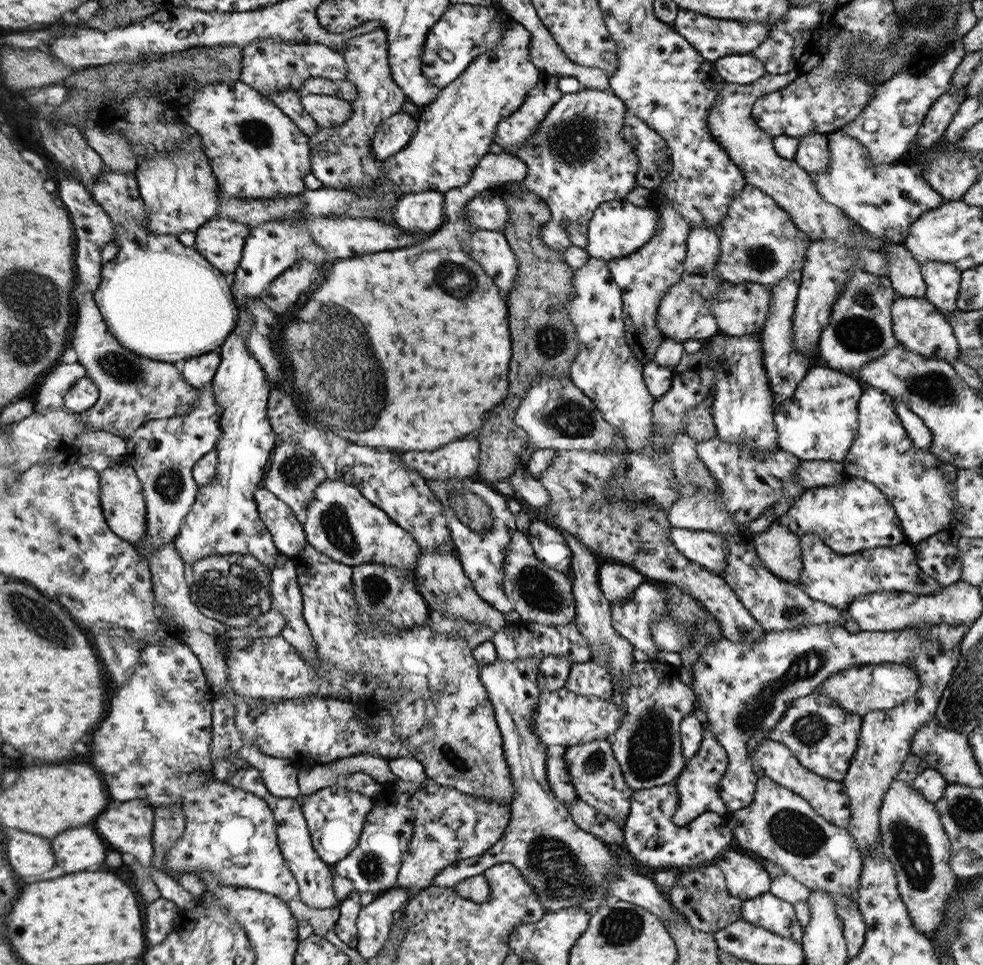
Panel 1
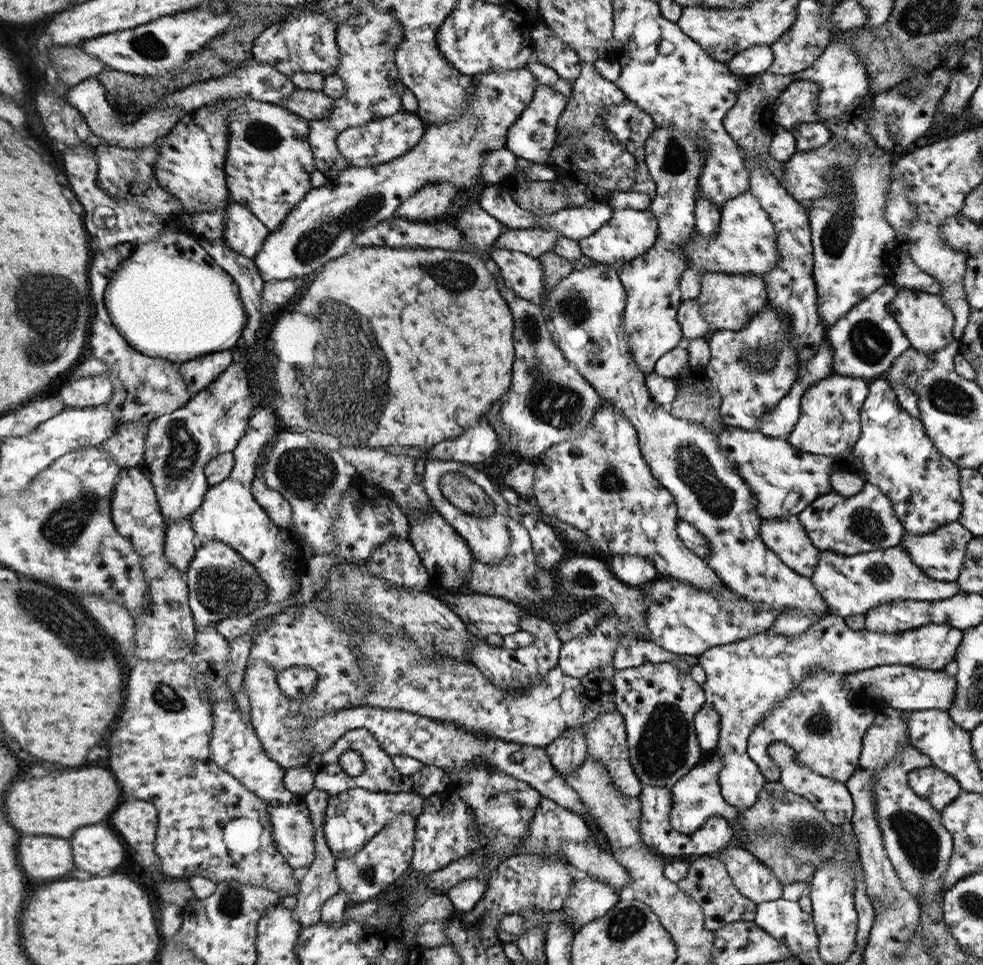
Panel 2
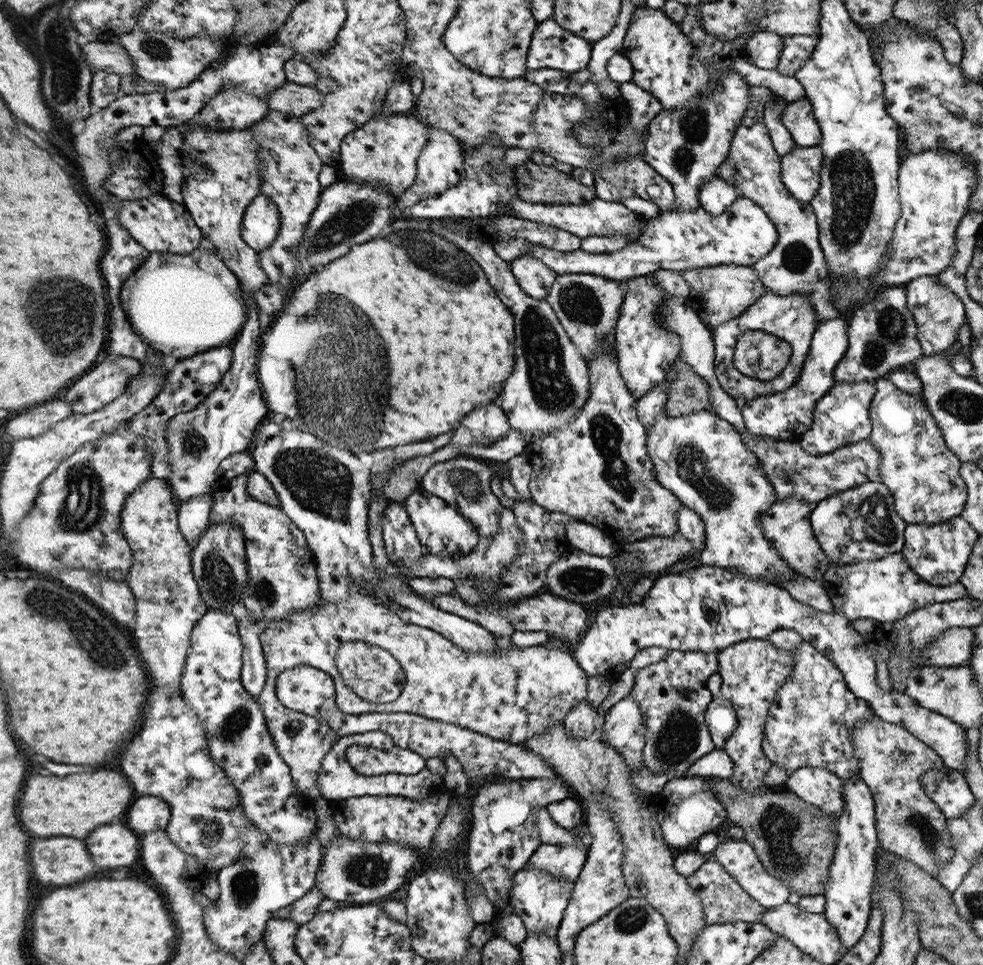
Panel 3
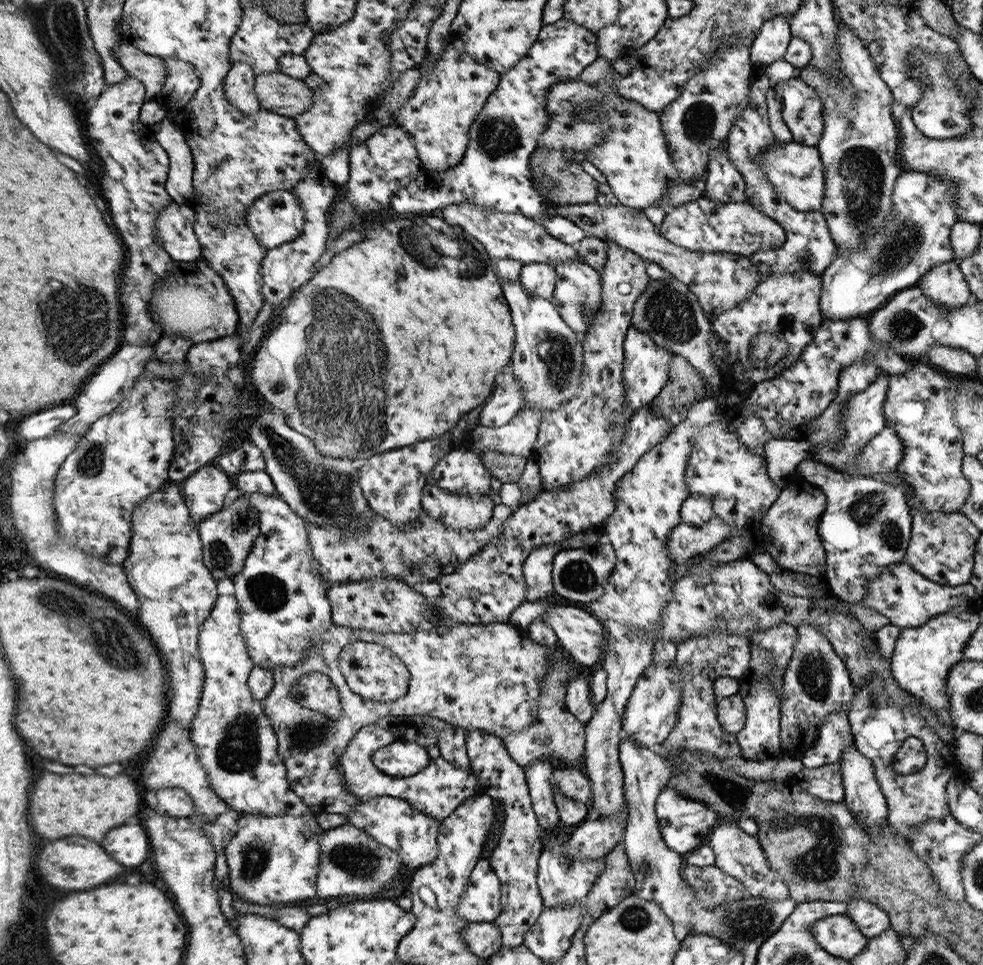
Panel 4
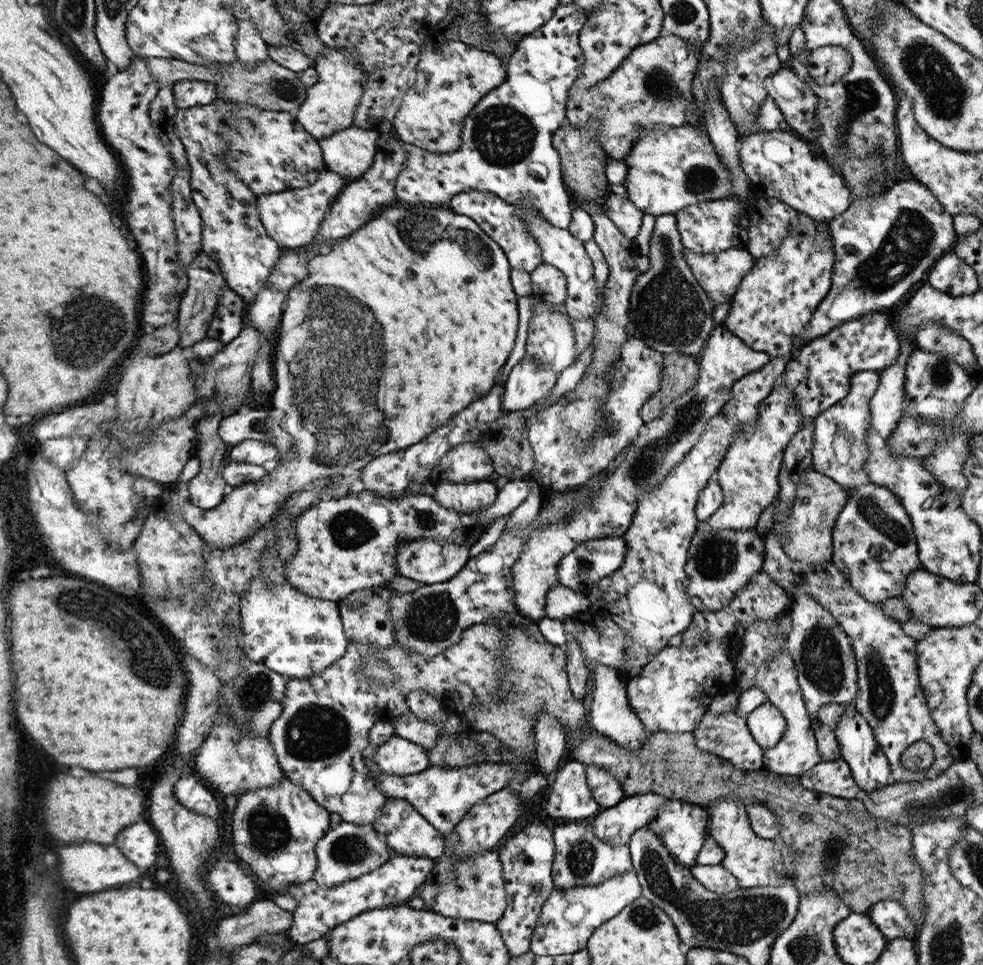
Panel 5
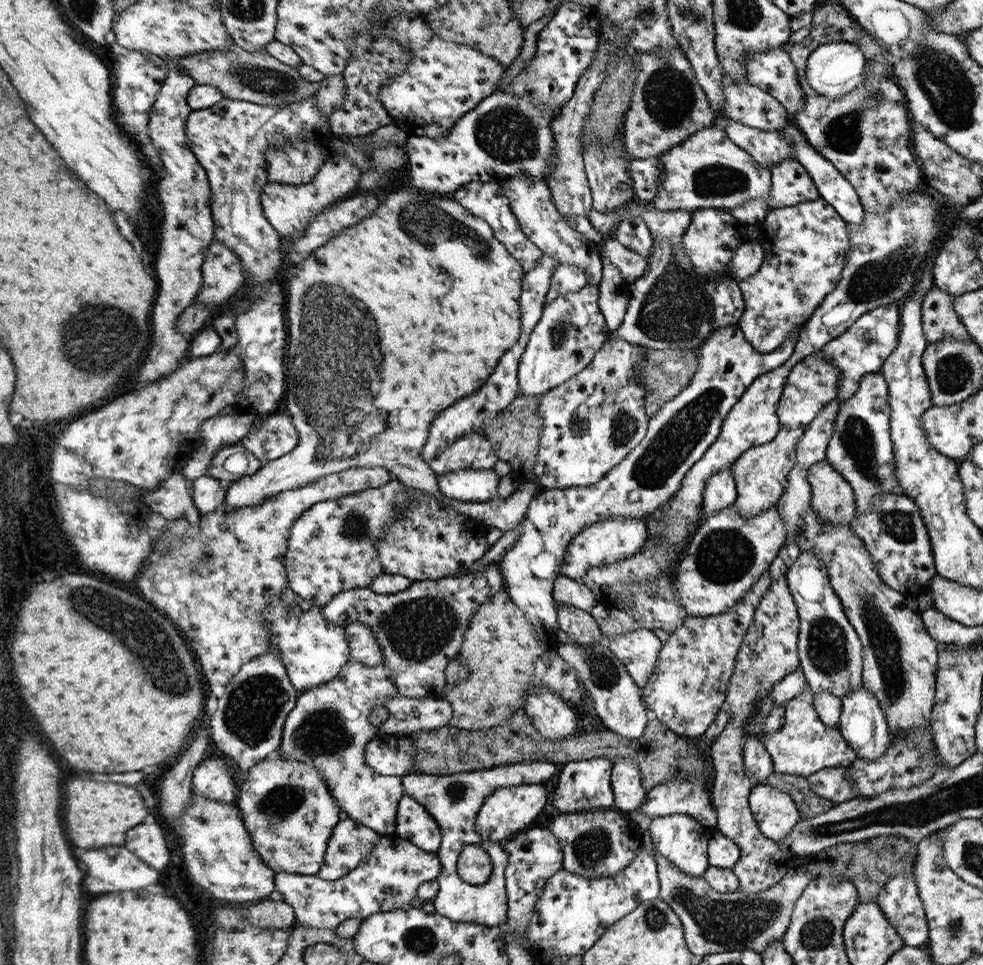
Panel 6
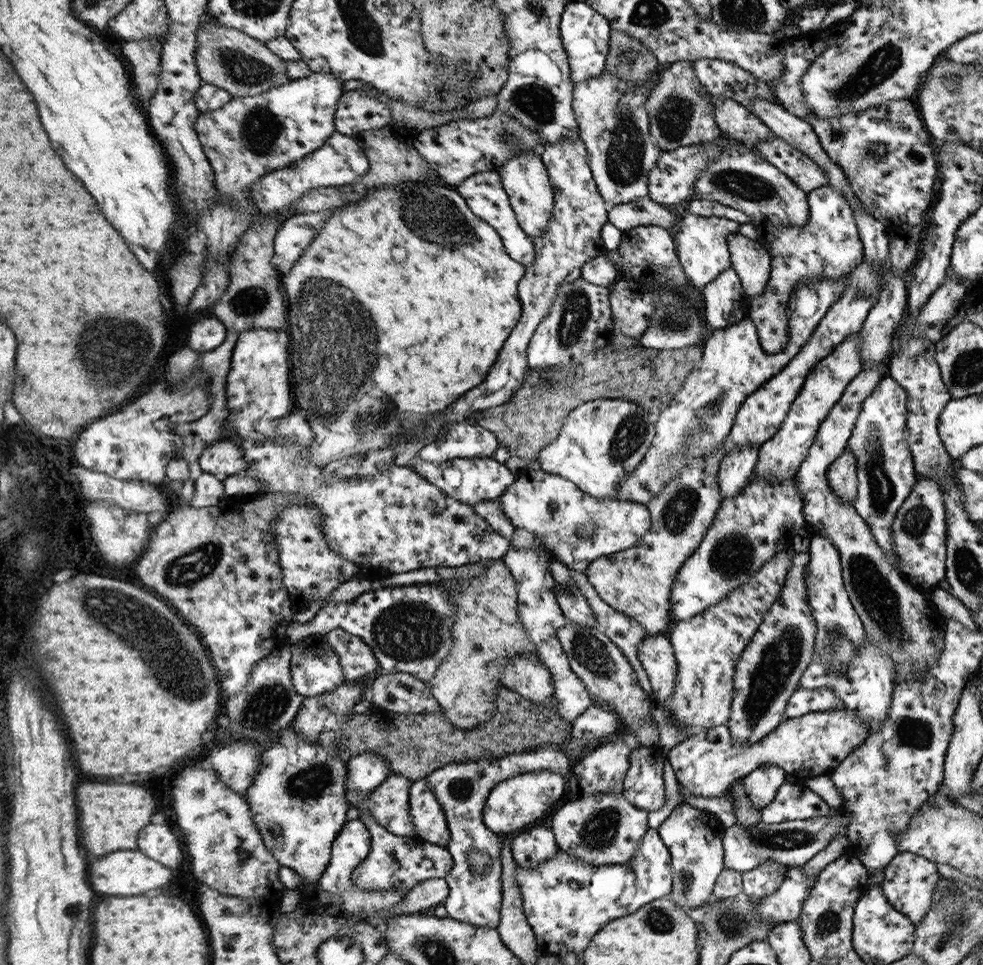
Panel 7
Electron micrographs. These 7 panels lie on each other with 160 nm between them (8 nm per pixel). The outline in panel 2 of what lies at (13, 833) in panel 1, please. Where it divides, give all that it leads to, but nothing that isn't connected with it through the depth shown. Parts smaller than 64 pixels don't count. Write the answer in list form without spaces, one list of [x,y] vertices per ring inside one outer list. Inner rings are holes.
[[[24,836],[19,851],[23,867],[34,878],[56,880],[74,868],[70,842],[62,838]]]

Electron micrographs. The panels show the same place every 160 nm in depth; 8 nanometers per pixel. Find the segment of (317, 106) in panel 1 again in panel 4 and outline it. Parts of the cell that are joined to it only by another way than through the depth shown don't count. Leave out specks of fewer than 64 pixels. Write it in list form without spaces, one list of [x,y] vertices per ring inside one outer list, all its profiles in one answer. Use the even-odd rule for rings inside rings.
[[[280,70],[255,77],[255,88],[262,109],[295,117],[308,111],[314,91],[303,80],[292,78]]]

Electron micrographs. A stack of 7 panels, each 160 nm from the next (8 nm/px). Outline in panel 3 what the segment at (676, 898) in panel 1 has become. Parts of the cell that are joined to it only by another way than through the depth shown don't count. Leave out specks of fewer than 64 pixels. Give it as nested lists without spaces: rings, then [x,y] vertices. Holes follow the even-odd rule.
[[[707,860],[700,870],[693,875],[687,876],[688,883],[701,897],[704,908],[704,919],[708,924],[728,924],[736,922],[754,923],[760,920],[765,907],[754,900],[733,876],[716,860]]]

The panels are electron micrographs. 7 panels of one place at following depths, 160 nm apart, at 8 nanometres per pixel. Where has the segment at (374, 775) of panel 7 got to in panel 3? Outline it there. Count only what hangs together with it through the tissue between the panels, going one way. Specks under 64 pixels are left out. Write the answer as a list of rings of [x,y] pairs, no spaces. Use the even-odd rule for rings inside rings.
[[[354,745],[348,748],[346,757],[354,769],[362,775],[388,773],[416,774],[426,769],[426,758],[406,748],[393,745],[374,748]]]

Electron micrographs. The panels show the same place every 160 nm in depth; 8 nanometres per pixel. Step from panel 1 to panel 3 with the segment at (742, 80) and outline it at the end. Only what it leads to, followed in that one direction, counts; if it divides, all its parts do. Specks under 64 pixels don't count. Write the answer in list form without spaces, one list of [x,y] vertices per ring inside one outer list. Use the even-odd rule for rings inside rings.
[[[756,32],[742,50],[744,58],[758,68],[774,69],[781,60],[784,40],[776,32]]]

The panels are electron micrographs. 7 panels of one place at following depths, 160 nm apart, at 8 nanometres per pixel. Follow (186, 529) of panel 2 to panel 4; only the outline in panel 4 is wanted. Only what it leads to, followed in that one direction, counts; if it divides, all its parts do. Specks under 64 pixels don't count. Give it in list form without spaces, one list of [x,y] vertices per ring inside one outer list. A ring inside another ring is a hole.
[[[209,462],[186,478],[184,499],[197,524],[216,514],[230,500],[234,490],[232,477]]]

